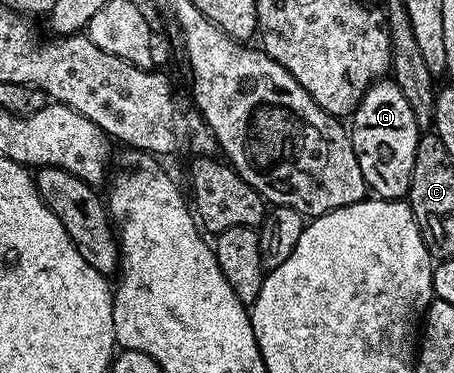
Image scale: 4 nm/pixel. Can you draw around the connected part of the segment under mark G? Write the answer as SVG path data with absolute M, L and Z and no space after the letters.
M391 79L374 81L368 91L361 97L356 109L351 114L351 136L355 159L359 159L359 171L363 171L363 179L370 190L373 189L378 198L395 201L404 198L409 192L411 183L411 167L415 165L415 147L419 130L417 120L411 111L411 103L403 99L403 91Z

